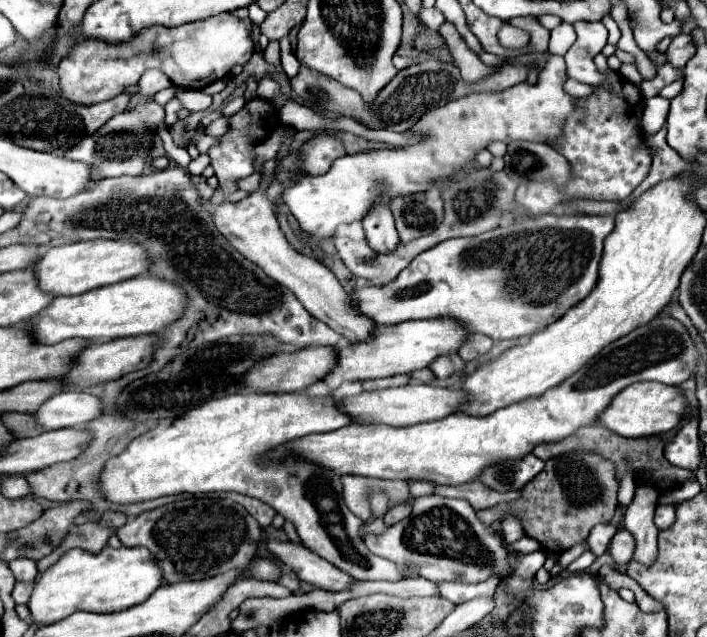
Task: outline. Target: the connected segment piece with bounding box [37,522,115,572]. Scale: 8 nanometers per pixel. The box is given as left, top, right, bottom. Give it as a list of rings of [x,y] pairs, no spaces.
[[[87,522],[87,524],[81,524],[81,526],[75,526],[63,540],[63,544],[59,548],[55,548],[55,552],[51,552],[51,556],[47,558],[41,558],[37,562],[37,570],[39,572],[45,572],[49,566],[53,566],[67,550],[71,548],[81,548],[81,550],[87,550],[87,552],[99,552],[109,536],[113,534],[115,530],[109,530],[109,528],[99,528],[95,522]]]

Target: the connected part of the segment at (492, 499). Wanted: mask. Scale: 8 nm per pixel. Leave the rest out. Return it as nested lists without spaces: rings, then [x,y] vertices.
[[[479,480],[459,484],[459,486],[435,486],[435,494],[447,496],[447,498],[463,498],[467,500],[475,510],[497,506],[499,502],[511,502],[520,497],[519,491],[495,492],[481,484]]]

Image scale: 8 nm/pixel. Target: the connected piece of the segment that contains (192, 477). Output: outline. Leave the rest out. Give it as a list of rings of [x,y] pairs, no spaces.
[[[231,394],[225,398],[215,398],[211,402],[205,402],[203,406],[197,406],[189,412],[185,412],[179,418],[165,418],[161,420],[155,428],[151,428],[147,434],[135,438],[119,454],[119,458],[111,458],[107,466],[103,466],[103,474],[99,474],[99,492],[103,494],[105,500],[113,504],[135,504],[135,502],[147,502],[155,500],[159,496],[173,496],[173,494],[209,494],[209,492],[239,492],[251,498],[257,498],[271,508],[275,508],[281,516],[291,520],[297,528],[297,534],[301,542],[337,566],[339,570],[351,574],[355,580],[387,580],[387,582],[397,582],[401,580],[399,568],[385,558],[371,556],[367,550],[359,530],[363,528],[363,520],[355,518],[351,510],[345,506],[341,498],[341,484],[339,476],[333,472],[315,466],[309,462],[299,462],[299,458],[287,458],[277,466],[263,468],[259,466],[259,460],[263,454],[273,450],[279,444],[285,444],[293,438],[307,436],[313,432],[331,432],[341,426],[351,424],[351,418],[339,412],[333,404],[331,396],[323,398],[311,398],[303,394]]]

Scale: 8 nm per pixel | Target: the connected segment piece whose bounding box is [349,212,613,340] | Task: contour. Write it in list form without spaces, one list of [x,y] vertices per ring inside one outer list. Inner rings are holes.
[[[543,214],[539,218],[531,218],[531,220],[521,220],[521,222],[515,222],[511,226],[499,226],[499,228],[493,228],[485,234],[479,234],[479,236],[471,236],[471,238],[451,238],[451,240],[445,240],[441,242],[439,246],[433,246],[431,250],[425,250],[421,252],[405,270],[401,270],[401,274],[385,284],[385,286],[365,286],[365,288],[355,288],[351,294],[349,294],[349,302],[351,306],[363,314],[365,318],[373,318],[375,324],[381,324],[381,326],[389,326],[389,324],[399,324],[399,322],[405,322],[405,320],[431,320],[431,318],[453,318],[457,320],[469,334],[473,332],[479,332],[479,334],[485,334],[493,340],[513,340],[513,338],[521,338],[521,336],[531,336],[539,330],[543,330],[545,326],[549,326],[551,322],[559,320],[571,306],[575,306],[577,302],[581,302],[595,286],[597,282],[597,266],[599,266],[599,260],[601,260],[601,254],[603,254],[603,240],[611,234],[613,230],[613,216],[557,216],[557,214]]]

